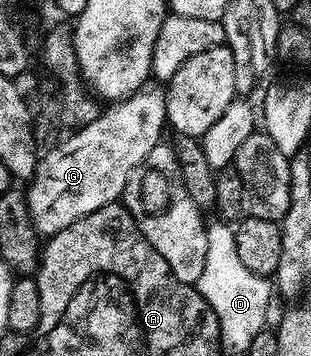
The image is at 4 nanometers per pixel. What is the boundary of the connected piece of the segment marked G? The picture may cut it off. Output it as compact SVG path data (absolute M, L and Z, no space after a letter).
M144 85L135 91L128 97L128 99L120 99L114 105L102 112L102 115L97 117L95 121L91 124L87 124L79 130L72 130L67 136L68 139L63 139L59 144L56 145L52 151L42 152L41 158L35 164L35 175L29 180L29 186L31 188L26 188L25 198L27 201L27 208L31 214L31 222L35 224L35 230L39 232L40 236L50 237L56 235L57 232L65 230L69 225L73 225L73 221L77 221L81 217L85 217L89 213L93 213L97 209L101 209L106 203L116 202L122 196L123 190L126 189L128 183L130 183L132 176L136 174L139 170L138 167L148 162L150 153L154 147L160 145L163 139L163 127L168 126L167 121L167 93L162 86L151 87L152 85Z

